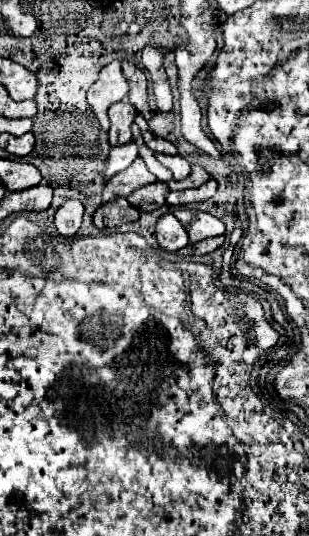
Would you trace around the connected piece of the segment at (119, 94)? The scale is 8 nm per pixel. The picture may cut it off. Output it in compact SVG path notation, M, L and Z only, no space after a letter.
M115 60L101 70L99 80L87 90L87 102L103 130L109 130L109 116L107 116L109 106L121 102L127 94L129 94L129 84L123 78L121 62Z

